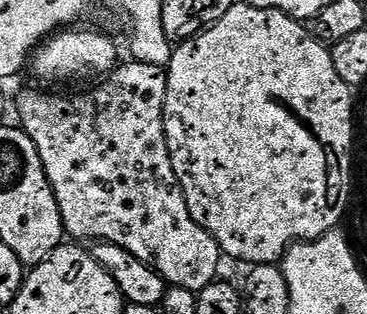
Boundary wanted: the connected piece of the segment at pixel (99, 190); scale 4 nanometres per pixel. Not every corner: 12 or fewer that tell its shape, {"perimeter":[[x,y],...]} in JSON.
{"perimeter":[[166,69],[19,94],[64,231],[168,287],[220,277],[163,119]]}

